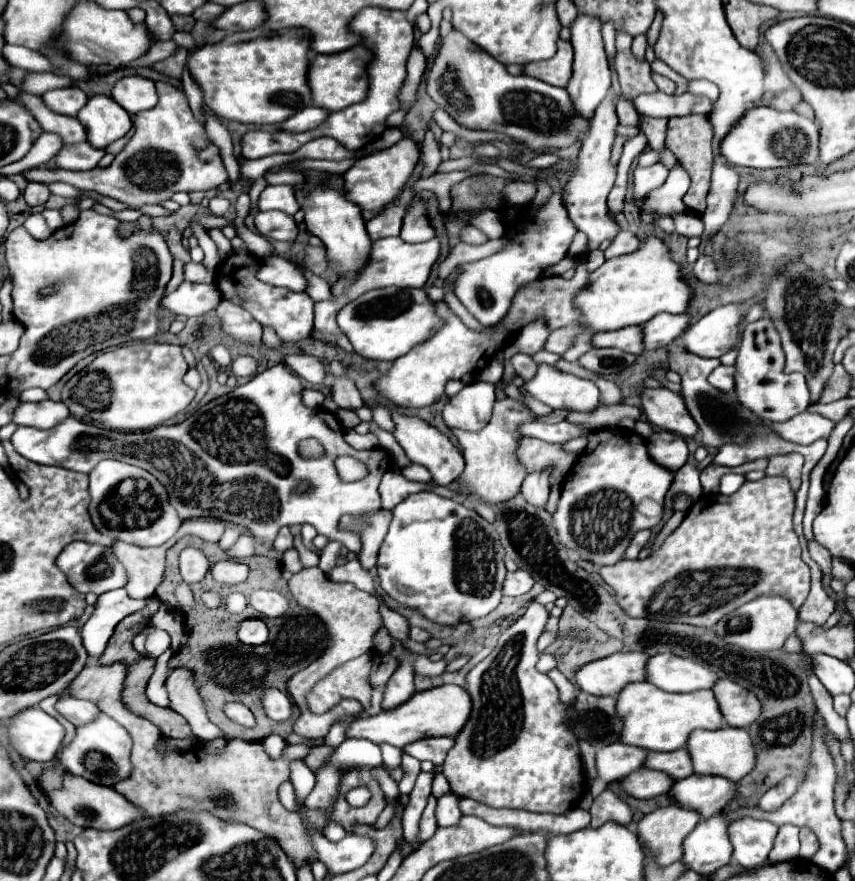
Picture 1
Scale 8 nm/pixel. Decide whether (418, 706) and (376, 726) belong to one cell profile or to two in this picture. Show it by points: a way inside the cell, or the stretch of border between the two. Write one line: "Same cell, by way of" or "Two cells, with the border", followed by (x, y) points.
Same cell, by way of (420, 714)

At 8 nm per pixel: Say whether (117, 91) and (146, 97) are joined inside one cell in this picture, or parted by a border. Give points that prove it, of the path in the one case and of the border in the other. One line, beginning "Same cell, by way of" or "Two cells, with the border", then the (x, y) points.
Same cell, by way of (132, 96)

